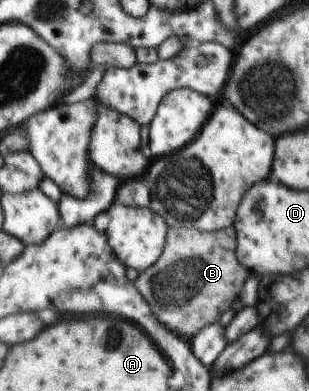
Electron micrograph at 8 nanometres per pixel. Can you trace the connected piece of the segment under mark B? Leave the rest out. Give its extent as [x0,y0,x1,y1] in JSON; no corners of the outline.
[134,226,252,341]

